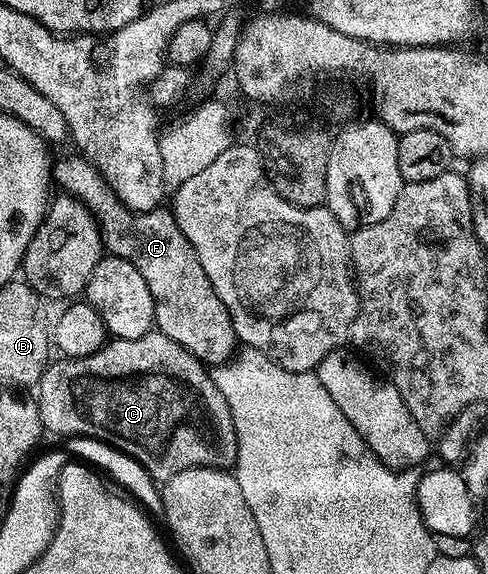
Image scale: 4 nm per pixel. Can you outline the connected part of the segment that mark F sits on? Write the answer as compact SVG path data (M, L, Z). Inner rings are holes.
M72 152L69 158L64 158L61 162L59 159L53 165L52 177L55 185L61 186L59 189L63 193L71 194L95 216L100 226L105 251L111 257L130 260L130 264L134 264L134 268L142 272L142 280L146 280L146 288L150 288L150 296L156 301L154 326L159 333L170 336L170 340L182 344L182 348L189 350L199 362L209 368L221 366L237 353L238 339L230 312L226 304L222 304L218 292L214 292L214 284L210 284L210 276L206 276L206 268L202 268L202 260L198 260L198 252L194 252L190 240L182 236L182 228L178 228L178 220L173 216L171 209L131 210L118 198L114 188L98 172L96 165L76 152Z

